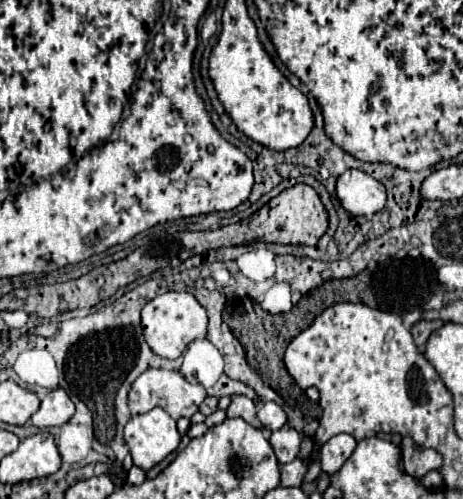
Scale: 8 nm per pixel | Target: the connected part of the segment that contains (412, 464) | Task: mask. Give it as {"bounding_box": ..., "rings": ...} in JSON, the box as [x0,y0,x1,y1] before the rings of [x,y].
{"bounding_box":[401,437,443,478],"rings":[[[404,437],[401,447],[404,470],[413,477],[421,478],[432,469],[432,465],[437,465],[438,470],[443,464],[442,456],[434,449],[417,451],[412,437]]]}

